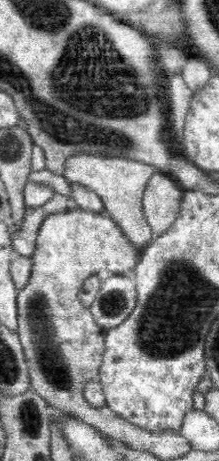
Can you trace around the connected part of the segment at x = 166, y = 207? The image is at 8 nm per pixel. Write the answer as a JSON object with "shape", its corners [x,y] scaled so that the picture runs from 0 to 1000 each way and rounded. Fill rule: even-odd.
{"shape":[[[726,371],[676,393],[658,410],[658,469],[708,514],[744,510],[808,475],[840,412],[799,388]]]}

